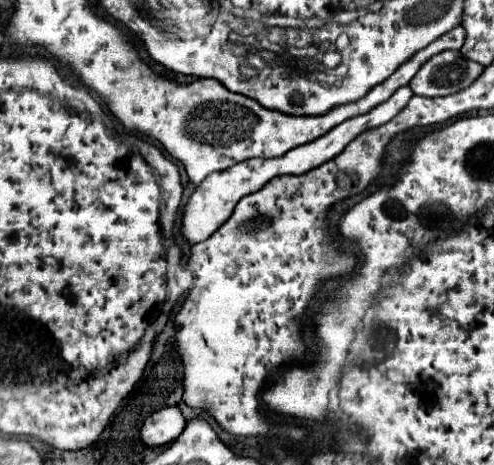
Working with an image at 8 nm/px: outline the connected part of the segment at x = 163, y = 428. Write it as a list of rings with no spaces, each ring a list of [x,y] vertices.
[[[167,406],[151,414],[143,428],[141,428],[141,440],[147,446],[161,446],[169,444],[179,438],[179,434],[185,430],[185,418],[177,406]]]

